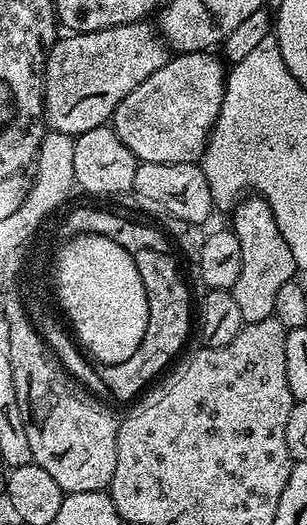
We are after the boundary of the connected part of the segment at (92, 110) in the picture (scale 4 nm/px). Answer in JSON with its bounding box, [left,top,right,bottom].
[43,22,169,137]

